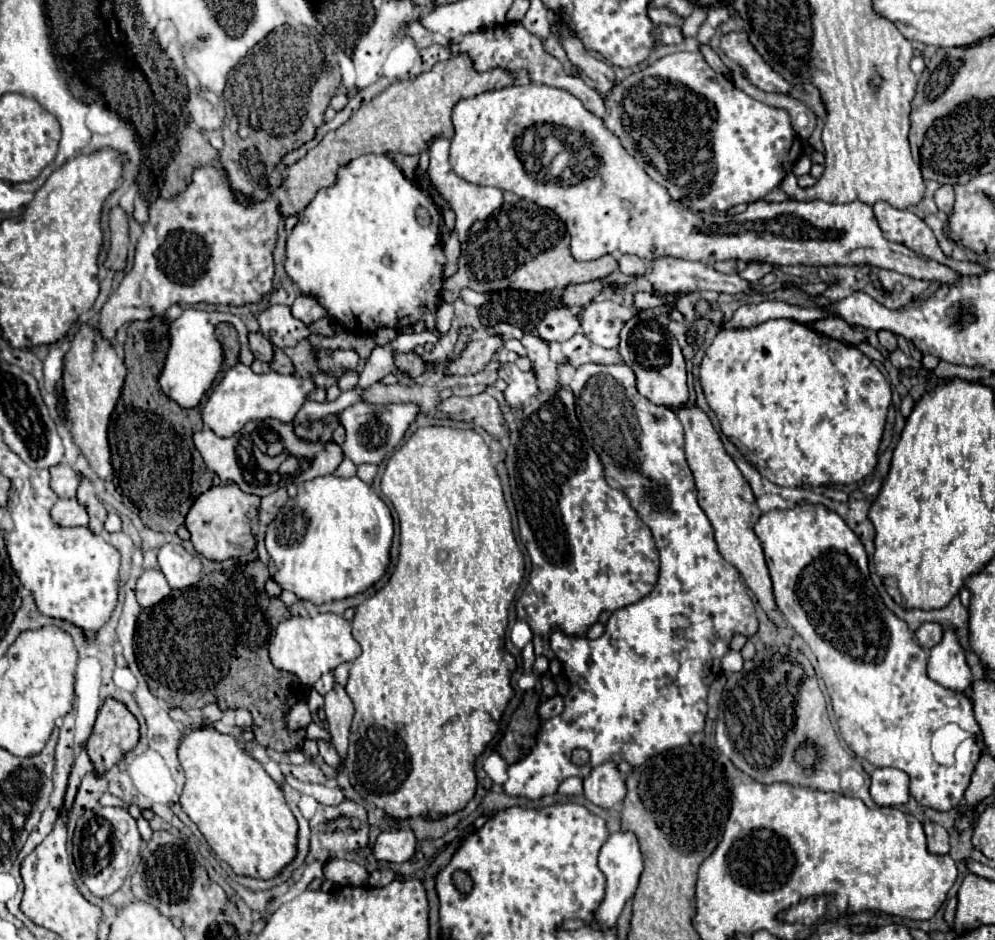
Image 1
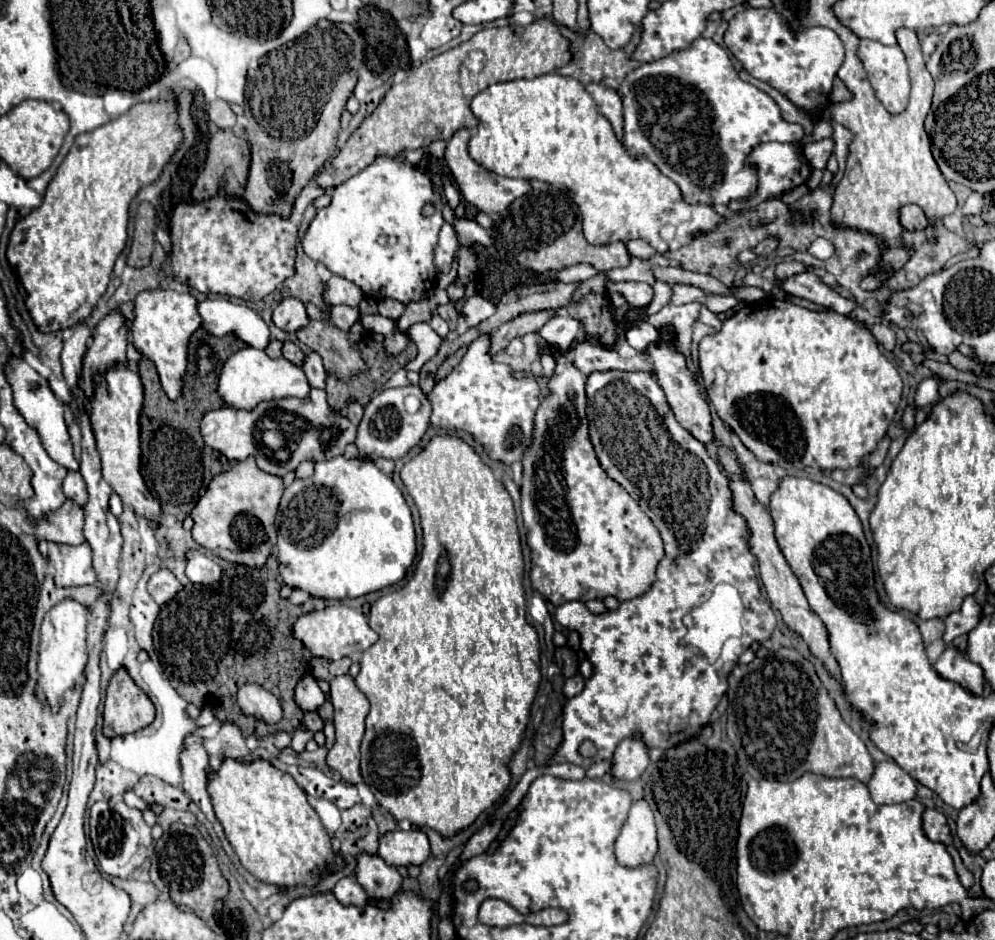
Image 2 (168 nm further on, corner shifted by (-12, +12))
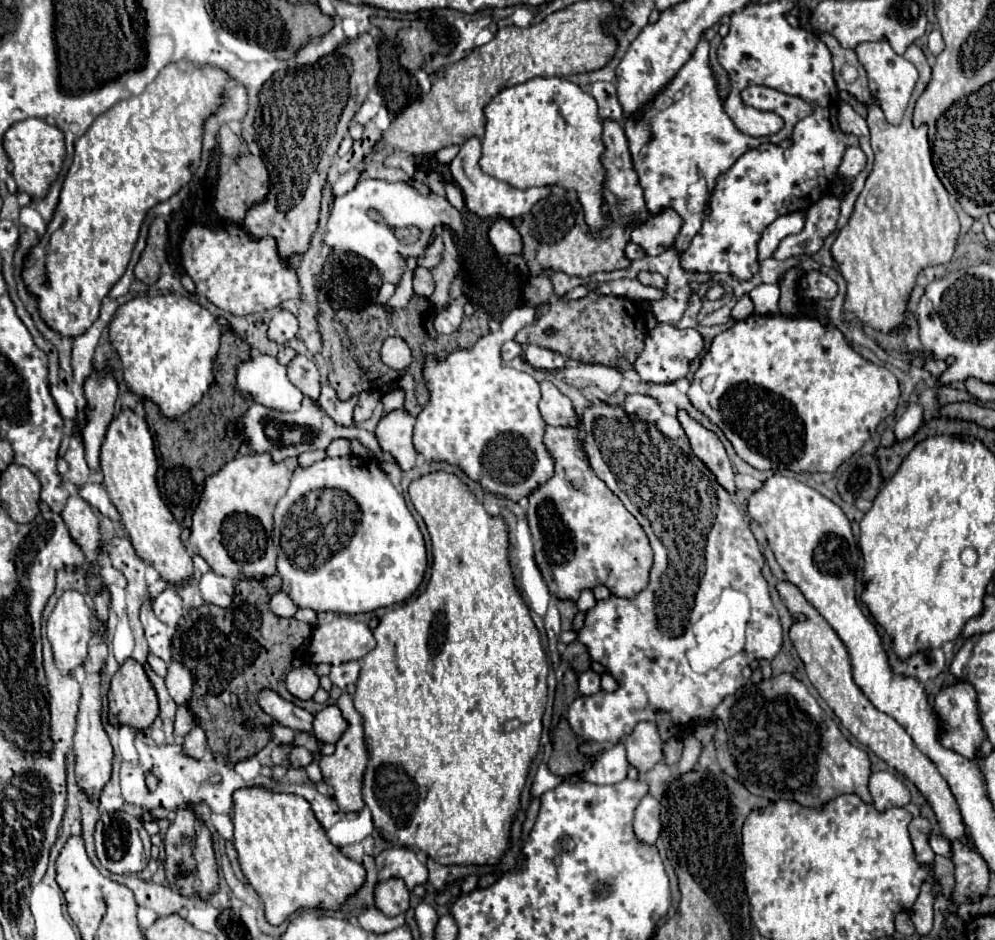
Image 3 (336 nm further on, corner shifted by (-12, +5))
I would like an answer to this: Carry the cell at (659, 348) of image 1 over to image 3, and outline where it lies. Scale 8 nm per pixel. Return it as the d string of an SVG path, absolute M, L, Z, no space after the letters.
M677 411L677 419L679 419L685 435L689 437L693 453L713 471L717 481L729 493L735 493L735 481L733 481L735 473L733 473L731 461L729 461L719 437L713 431L705 429L695 419L691 419L691 415L687 415L687 411Z

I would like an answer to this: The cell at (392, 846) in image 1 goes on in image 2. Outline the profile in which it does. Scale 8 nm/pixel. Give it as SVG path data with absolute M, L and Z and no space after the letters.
M413 828L409 832L403 832L403 830L395 830L395 832L387 832L385 836L379 838L379 856L389 864L389 866L421 866L427 858L429 858L429 840L427 836L419 830L419 828Z

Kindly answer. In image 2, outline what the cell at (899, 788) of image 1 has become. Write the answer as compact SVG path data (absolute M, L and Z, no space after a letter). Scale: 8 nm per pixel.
M893 760L879 762L867 784L875 804L895 804L917 796L915 780Z

